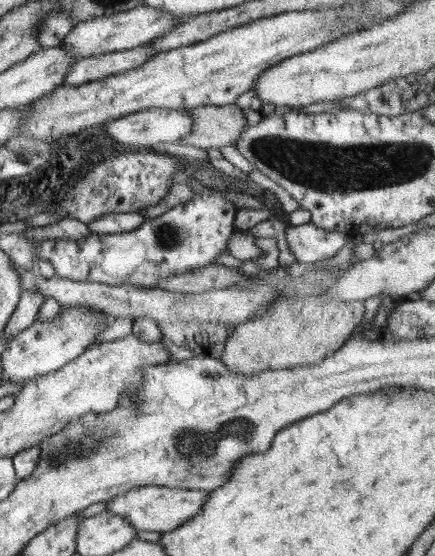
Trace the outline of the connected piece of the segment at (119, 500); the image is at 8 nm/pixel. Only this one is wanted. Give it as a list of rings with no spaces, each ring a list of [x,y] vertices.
[[[143,486],[127,491],[125,495],[115,495],[107,502],[107,511],[126,518],[127,522],[139,531],[169,533],[179,529],[187,518],[193,518],[205,505],[207,491],[183,490],[163,486]]]

